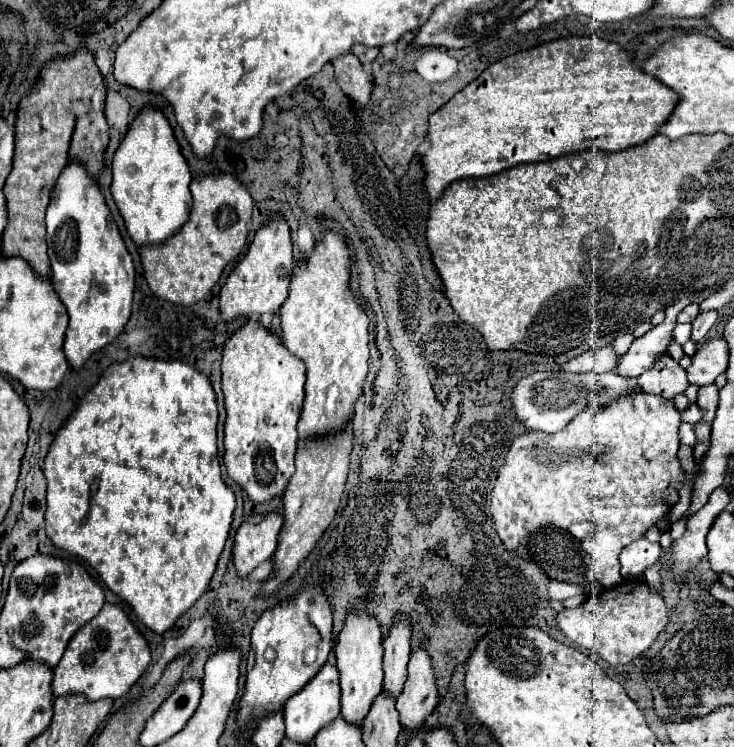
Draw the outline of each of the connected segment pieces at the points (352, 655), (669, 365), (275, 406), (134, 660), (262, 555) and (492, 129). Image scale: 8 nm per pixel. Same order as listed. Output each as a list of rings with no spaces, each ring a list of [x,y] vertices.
[[[352,613],[346,619],[344,629],[340,631],[336,645],[336,669],[340,671],[340,687],[342,687],[342,717],[348,723],[362,727],[374,697],[382,691],[382,633],[376,619],[364,613]]]
[[[670,355],[658,357],[654,367],[642,373],[636,381],[644,393],[654,393],[666,399],[672,399],[676,393],[684,393],[688,387],[686,371]]]
[[[250,319],[240,327],[224,345],[222,357],[222,391],[226,403],[224,425],[224,465],[228,477],[236,481],[252,503],[268,503],[286,491],[286,485],[294,473],[294,455],[298,443],[296,423],[300,419],[304,403],[304,363],[288,353],[288,349],[272,335],[258,319]]]
[[[106,603],[102,611],[92,621],[88,621],[68,643],[68,649],[54,669],[52,693],[54,697],[84,695],[88,701],[118,699],[130,691],[148,665],[150,649],[146,639],[138,633],[122,607]]]
[[[270,513],[264,517],[250,517],[236,533],[232,561],[240,577],[248,577],[260,563],[268,561],[276,549],[276,539],[282,527],[282,515]]]
[[[566,37],[550,41],[490,65],[476,81],[456,93],[430,117],[430,149],[422,155],[426,173],[422,183],[428,199],[436,201],[452,181],[488,177],[520,163],[548,161],[588,147],[620,151],[640,145],[656,135],[658,125],[666,121],[676,103],[678,95],[654,77],[642,73],[616,43],[598,37]]]

